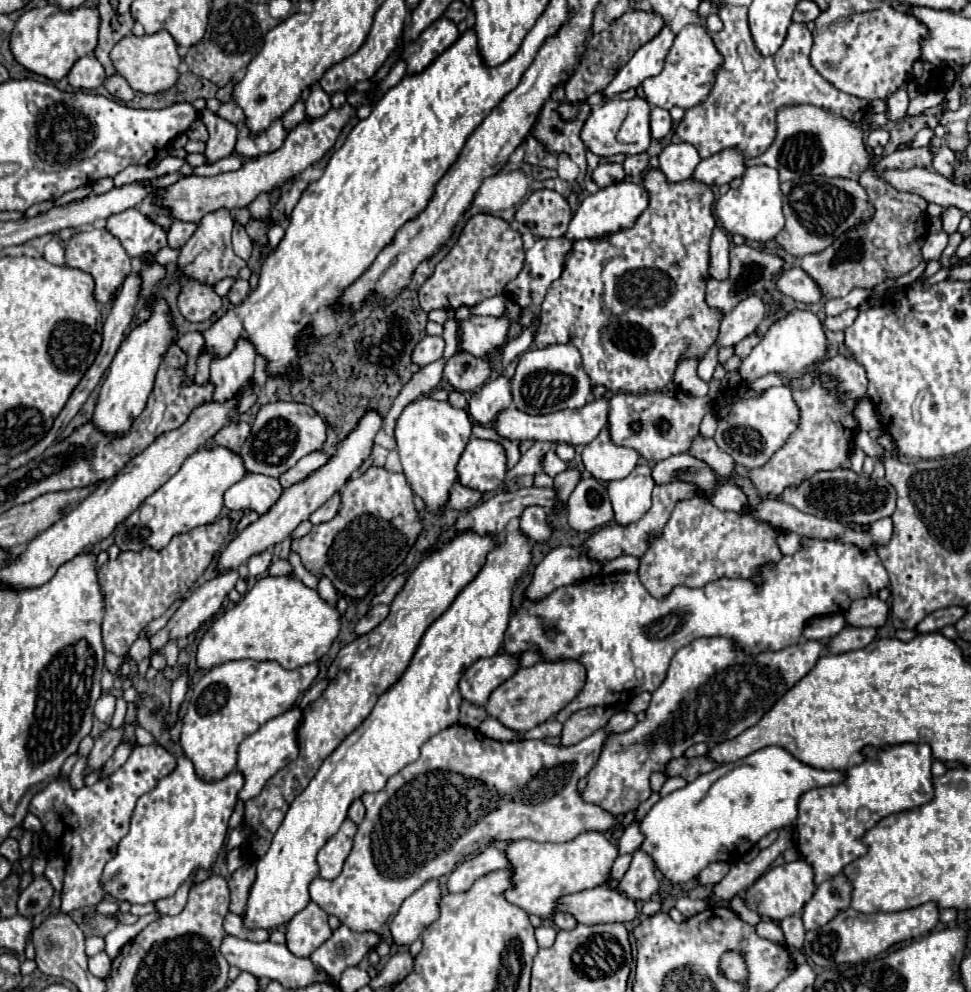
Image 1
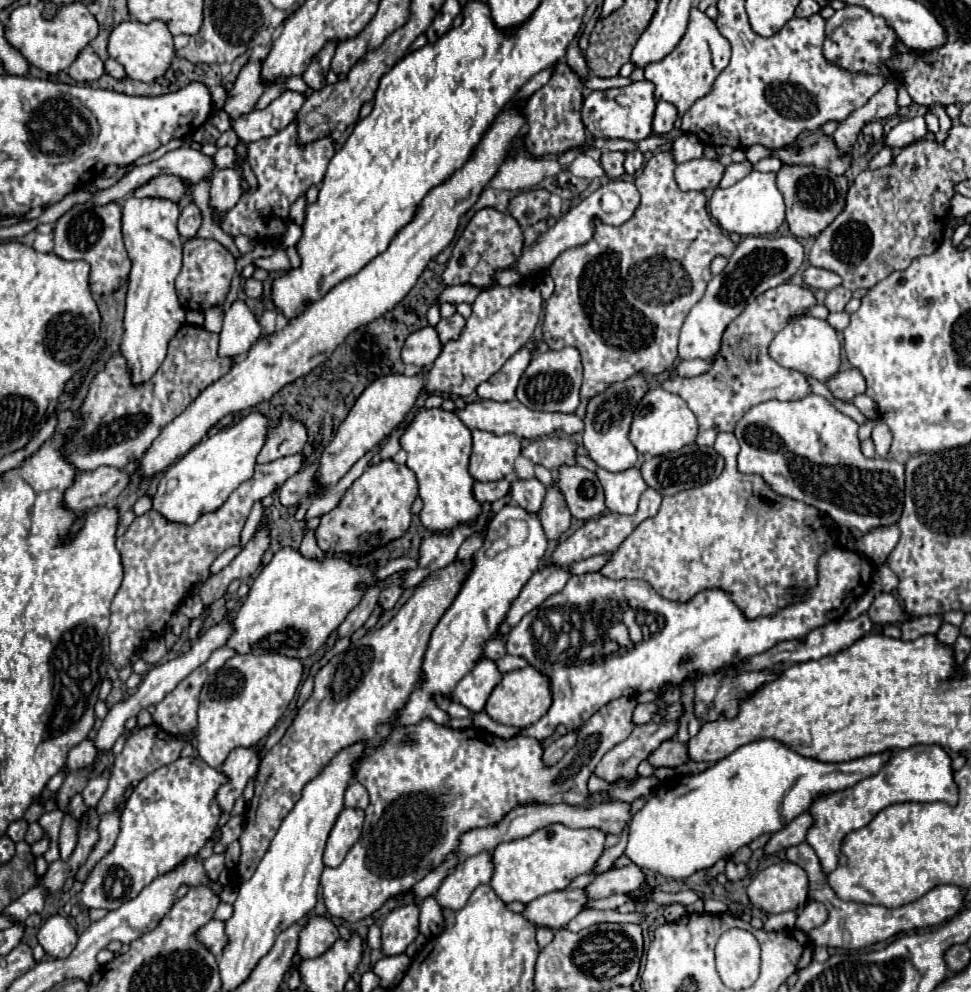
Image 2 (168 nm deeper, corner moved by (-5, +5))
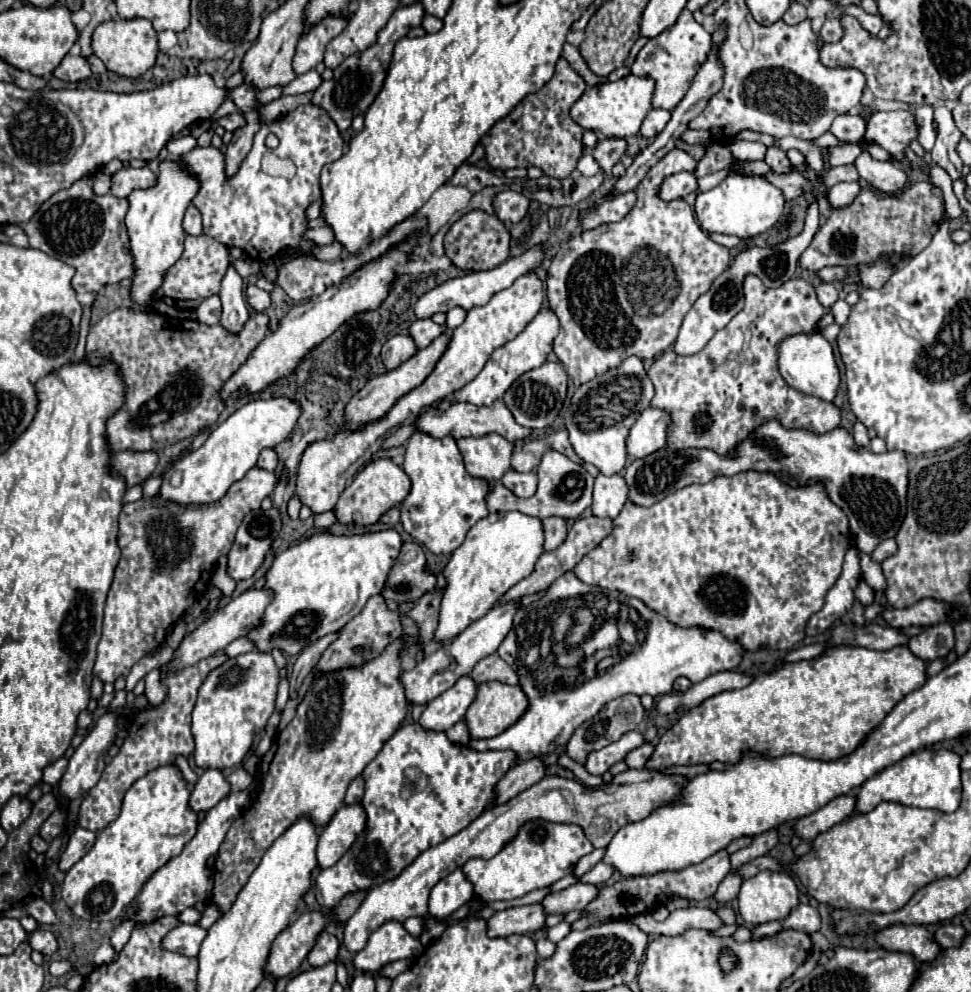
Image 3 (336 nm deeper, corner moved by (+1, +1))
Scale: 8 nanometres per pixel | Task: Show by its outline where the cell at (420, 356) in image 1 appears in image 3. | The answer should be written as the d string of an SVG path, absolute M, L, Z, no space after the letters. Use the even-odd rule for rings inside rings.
M393 336L383 344L381 360L387 370L395 370L403 362L407 362L417 350L419 348L417 348L415 340L411 340L411 336Z

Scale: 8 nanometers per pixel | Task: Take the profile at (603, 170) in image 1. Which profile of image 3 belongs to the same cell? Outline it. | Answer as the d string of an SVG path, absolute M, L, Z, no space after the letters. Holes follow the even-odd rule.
M605 138L599 140L595 150L593 150L593 158L597 160L597 164L601 166L601 170L611 176L611 168L621 160L621 156L627 150L627 142L619 140L619 138Z

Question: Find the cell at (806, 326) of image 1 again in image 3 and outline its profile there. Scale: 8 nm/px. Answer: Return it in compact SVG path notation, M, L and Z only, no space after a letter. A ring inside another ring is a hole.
M821 332L811 334L791 334L777 346L779 352L779 372L791 388L797 388L803 394L817 396L821 400L833 402L835 392L839 388L839 368L833 358L831 344L823 338Z

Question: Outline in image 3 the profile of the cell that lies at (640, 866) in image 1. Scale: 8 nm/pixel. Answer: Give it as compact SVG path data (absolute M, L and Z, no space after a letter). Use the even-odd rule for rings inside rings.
M577 882L561 892L551 892L541 904L545 908L545 914L555 914L555 912L571 912L571 910L581 910L585 908L595 896L599 896L601 888L595 884L583 884Z

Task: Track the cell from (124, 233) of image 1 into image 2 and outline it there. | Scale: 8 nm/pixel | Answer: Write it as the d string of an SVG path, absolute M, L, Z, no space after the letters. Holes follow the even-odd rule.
M129 196L123 202L123 242L133 268L129 274L121 352L129 364L133 382L145 382L157 372L173 332L185 322L185 310L181 308L173 286L181 270L183 248L183 238L177 232L177 218L179 204L165 198Z

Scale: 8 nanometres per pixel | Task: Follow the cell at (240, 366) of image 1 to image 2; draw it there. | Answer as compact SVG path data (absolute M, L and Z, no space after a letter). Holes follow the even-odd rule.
M235 300L225 312L219 352L221 356L239 356L247 352L261 336L257 316L243 300Z

